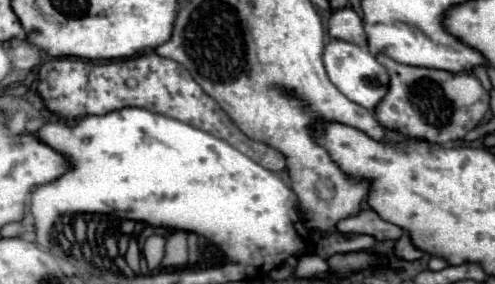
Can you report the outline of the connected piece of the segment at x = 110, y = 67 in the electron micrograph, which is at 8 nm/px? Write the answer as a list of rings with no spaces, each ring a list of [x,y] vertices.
[[[154,51],[142,53],[138,57],[110,61],[110,63],[94,63],[84,59],[50,59],[40,67],[38,77],[38,93],[44,105],[58,117],[82,119],[86,115],[104,115],[122,107],[144,107],[148,111],[184,121],[192,127],[198,127],[232,147],[240,153],[248,155],[252,161],[260,163],[264,169],[282,173],[286,171],[286,157],[260,141],[248,139],[228,115],[220,109],[220,105],[208,97],[202,87],[192,79],[188,69],[174,59],[164,59]]]

